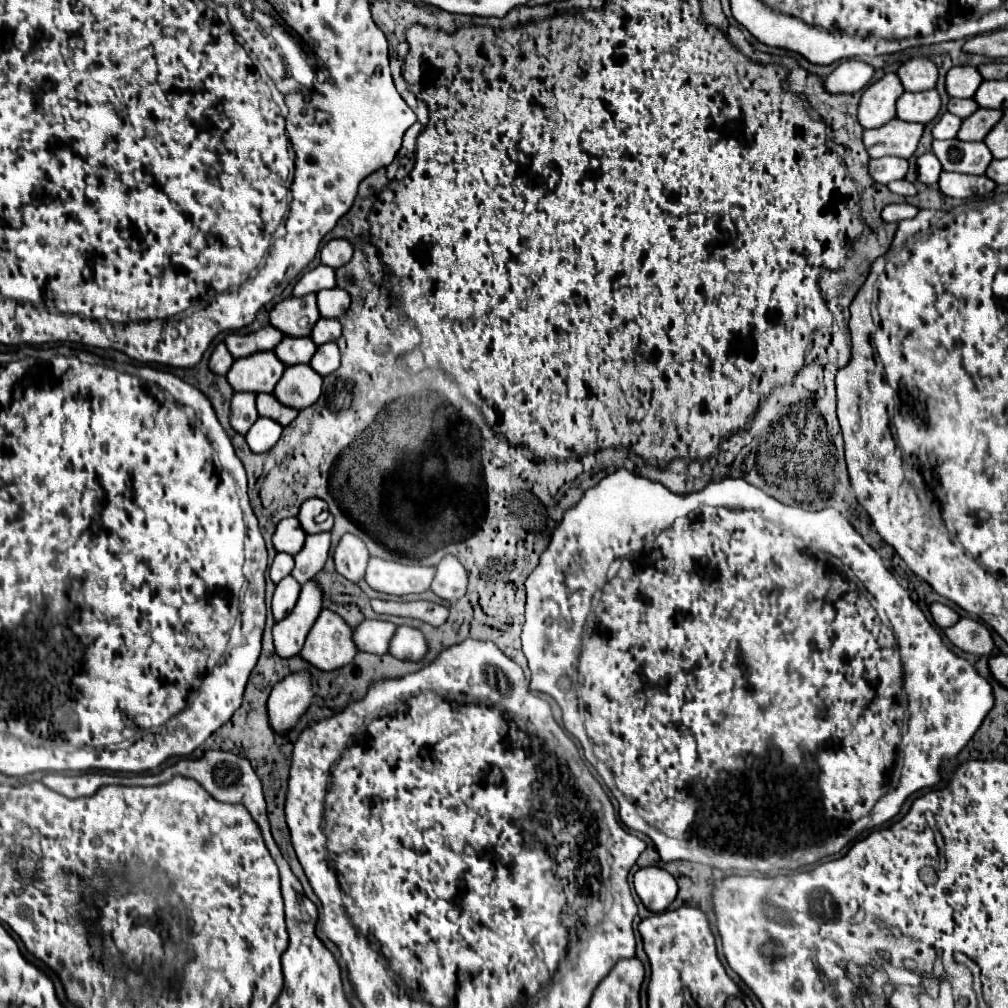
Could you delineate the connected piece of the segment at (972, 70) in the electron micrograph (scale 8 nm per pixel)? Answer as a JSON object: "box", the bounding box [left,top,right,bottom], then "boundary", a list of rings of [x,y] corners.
{"box":[947,66,981,98],"boundary":[[[955,66],[947,72],[947,92],[953,98],[973,98],[981,82],[975,66]]]}

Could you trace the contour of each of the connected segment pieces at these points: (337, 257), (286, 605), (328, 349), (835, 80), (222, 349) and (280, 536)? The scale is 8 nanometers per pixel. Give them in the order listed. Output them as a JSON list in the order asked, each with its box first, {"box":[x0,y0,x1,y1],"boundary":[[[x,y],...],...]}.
[{"box":[321,238,353,268],"boundary":[[[345,238],[329,240],[321,248],[321,262],[331,268],[339,268],[339,266],[347,264],[347,260],[351,260],[351,256],[353,256],[353,244]]]},{"box":[273,576,301,622],"boundary":[[[287,576],[277,584],[273,594],[273,616],[277,622],[283,620],[295,608],[299,592],[301,592],[301,586],[293,576]]]},{"box":[309,342,341,376],"boundary":[[[327,342],[327,344],[319,346],[309,364],[311,364],[311,368],[315,368],[315,372],[319,372],[321,376],[331,374],[331,372],[337,370],[339,364],[341,364],[339,346],[337,346],[335,342]]]},{"box":[825,60,875,92],"boundary":[[[847,60],[841,62],[827,78],[825,88],[829,92],[857,92],[869,86],[875,68],[863,60]]]},{"box":[209,342,235,376],"boundary":[[[221,342],[221,344],[217,344],[217,346],[215,346],[215,350],[213,350],[213,354],[211,354],[209,368],[211,368],[215,374],[225,376],[225,374],[229,372],[229,368],[231,368],[231,364],[233,364],[233,362],[235,362],[235,360],[233,360],[233,356],[229,354],[227,346]]]},{"box":[273,518,305,556],"boundary":[[[285,518],[277,524],[275,536],[273,536],[273,546],[277,552],[287,552],[291,556],[295,556],[303,544],[305,544],[305,532],[303,528],[299,528],[299,520],[297,518]]]}]

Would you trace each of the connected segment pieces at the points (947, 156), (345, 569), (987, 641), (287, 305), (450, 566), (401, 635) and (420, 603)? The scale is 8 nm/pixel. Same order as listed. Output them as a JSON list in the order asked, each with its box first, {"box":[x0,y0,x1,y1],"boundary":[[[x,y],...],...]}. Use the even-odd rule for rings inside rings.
[{"box":[933,140,993,174],"boundary":[[[933,140],[933,154],[943,164],[943,170],[961,174],[985,174],[993,156],[985,142],[963,142],[953,140]]]},{"box":[335,534,371,582],"boundary":[[[345,534],[335,548],[335,568],[351,582],[363,580],[369,558],[371,554],[367,550],[367,544],[355,534]]]},{"box":[945,618,995,656],"boundary":[[[961,618],[955,626],[945,630],[945,636],[961,650],[979,656],[991,656],[995,642],[989,628],[973,618]]]},{"box":[271,294,319,336],"boundary":[[[315,294],[303,298],[287,298],[275,304],[271,310],[271,326],[279,328],[287,336],[309,336],[313,324],[319,320],[319,308]],[[307,318],[307,326],[301,326],[299,320]]]},{"box":[431,554,469,604],"boundary":[[[447,554],[437,564],[437,574],[435,574],[435,580],[431,584],[431,590],[439,598],[453,604],[467,594],[467,584],[469,584],[469,576],[467,576],[465,566],[459,562],[457,556]]]},{"box":[389,626,429,660],"boundary":[[[399,626],[397,634],[393,636],[389,644],[389,654],[393,654],[399,660],[421,660],[429,652],[429,644],[423,636],[421,630],[409,628],[409,626]]]},{"box":[371,600,449,626],"boundary":[[[371,600],[371,606],[379,614],[393,614],[393,616],[409,616],[431,626],[441,626],[449,618],[449,608],[429,602],[429,600],[415,600],[415,602],[395,602],[395,600]]]}]

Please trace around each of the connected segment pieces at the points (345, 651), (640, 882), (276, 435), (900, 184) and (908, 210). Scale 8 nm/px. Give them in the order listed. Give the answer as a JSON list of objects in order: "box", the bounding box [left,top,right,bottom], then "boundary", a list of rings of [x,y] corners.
[{"box":[301,610,357,670],"boundary":[[[323,610],[305,640],[301,656],[321,670],[335,670],[349,664],[357,652],[353,628],[337,612]]]},{"box":[633,866,677,912],"boundary":[[[657,866],[641,868],[633,876],[633,886],[643,906],[651,912],[665,912],[677,896],[675,878],[667,870]]]},{"box":[245,418,283,452],"boundary":[[[257,418],[257,422],[249,428],[249,432],[245,434],[247,444],[253,452],[267,452],[273,448],[273,444],[277,444],[277,440],[281,438],[283,426],[275,424],[275,420],[267,420],[267,418]]]},{"box":[889,180,917,196],"boundary":[[[895,180],[889,184],[889,190],[895,192],[895,194],[903,194],[903,196],[915,196],[917,194],[917,188],[907,182],[907,180]]]},{"box":[881,204,917,222],"boundary":[[[887,204],[881,212],[881,218],[885,222],[901,222],[907,218],[915,218],[917,216],[917,208],[911,204]]]}]

